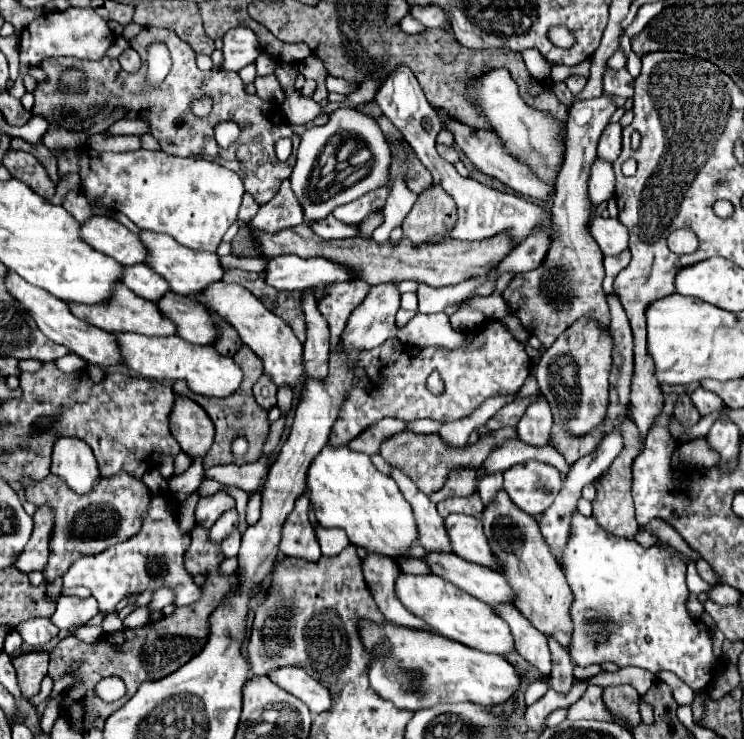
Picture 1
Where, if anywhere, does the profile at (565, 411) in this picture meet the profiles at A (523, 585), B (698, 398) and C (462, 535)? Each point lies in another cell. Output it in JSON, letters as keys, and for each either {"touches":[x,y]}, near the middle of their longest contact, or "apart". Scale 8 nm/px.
{"A":"apart","B":"apart","C":"apart"}

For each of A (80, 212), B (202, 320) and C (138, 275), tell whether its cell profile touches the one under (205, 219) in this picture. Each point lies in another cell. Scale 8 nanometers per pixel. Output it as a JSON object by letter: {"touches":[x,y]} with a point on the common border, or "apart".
{"A":{"touches":[84,195]},"B":"apart","C":"apart"}

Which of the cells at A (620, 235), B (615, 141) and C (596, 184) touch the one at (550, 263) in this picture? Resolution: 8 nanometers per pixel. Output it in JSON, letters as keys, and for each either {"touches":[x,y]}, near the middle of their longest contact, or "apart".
{"A":{"touches":[595,241]},"B":{"touches":[599,138]},"C":{"touches":[587,187]}}

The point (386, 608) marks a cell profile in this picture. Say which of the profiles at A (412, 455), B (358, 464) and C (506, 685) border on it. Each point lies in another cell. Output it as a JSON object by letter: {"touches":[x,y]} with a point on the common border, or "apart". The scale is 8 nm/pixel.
{"A":"apart","B":{"touches":[384,557]},"C":{"touches":[408,627]}}

